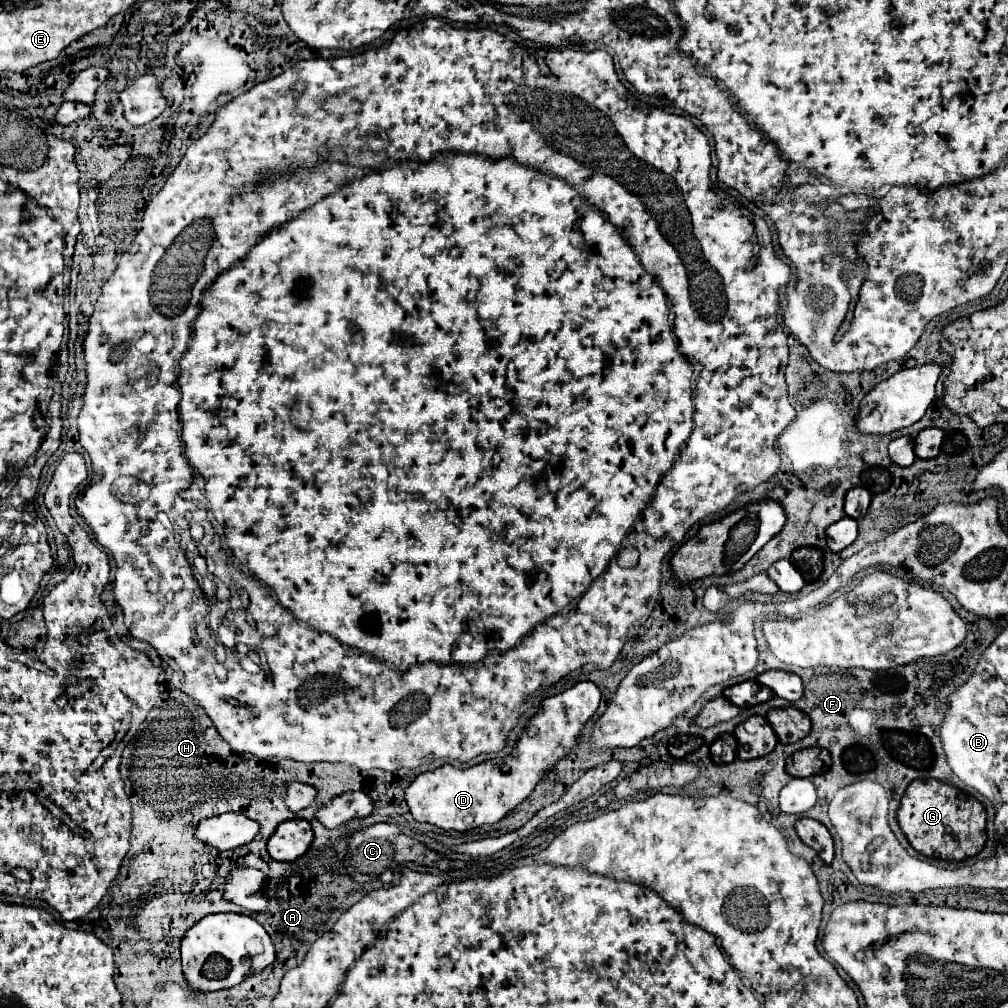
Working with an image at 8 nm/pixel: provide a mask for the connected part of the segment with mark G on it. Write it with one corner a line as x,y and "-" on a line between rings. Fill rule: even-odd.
914,780
906,788
898,810
898,824
910,846
928,858
960,862
976,856
986,842
984,806
974,796
940,780

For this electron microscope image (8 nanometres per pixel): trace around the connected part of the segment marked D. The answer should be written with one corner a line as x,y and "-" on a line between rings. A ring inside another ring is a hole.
578,682
576,686
546,698
544,708
530,720
522,732
512,754
480,762
470,768
454,768
444,764
432,772
418,774
406,788
406,802
418,822
436,824
444,830
466,832
484,824
500,822
524,798
530,796
534,786
578,744
584,724
592,718
600,704
600,690
592,682

